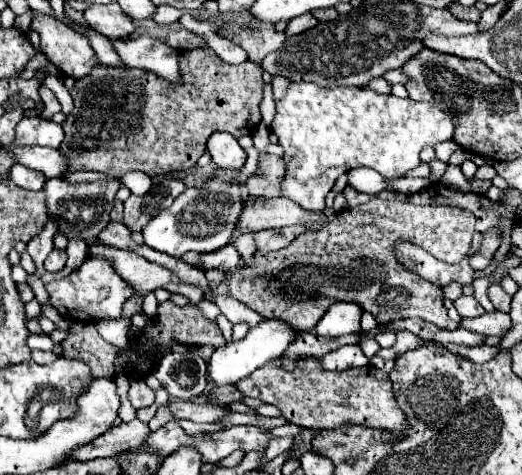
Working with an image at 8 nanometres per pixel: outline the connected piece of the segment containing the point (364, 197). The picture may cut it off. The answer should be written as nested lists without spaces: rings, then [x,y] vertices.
[[[347,185],[347,187],[343,189],[343,195],[345,195],[345,199],[347,199],[347,205],[349,205],[349,207],[361,205],[361,203],[365,203],[365,201],[369,201],[369,199],[376,196],[376,195],[367,195],[367,193],[361,193],[361,191],[353,189],[351,185]]]

